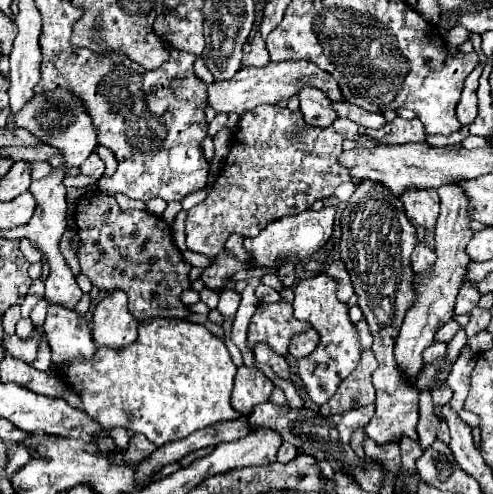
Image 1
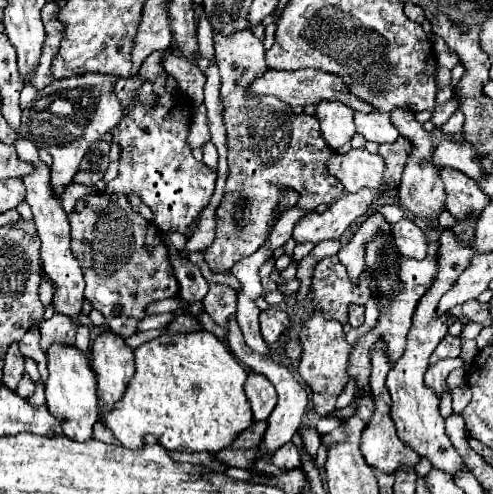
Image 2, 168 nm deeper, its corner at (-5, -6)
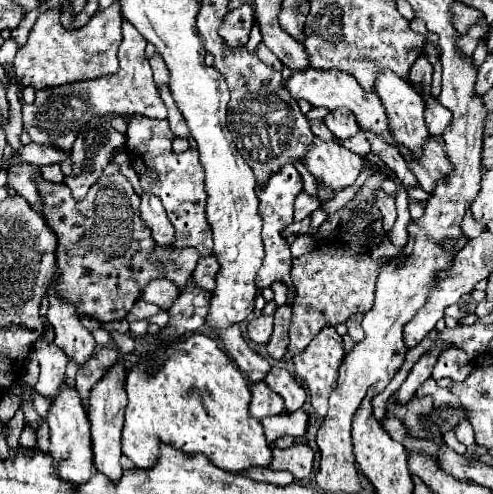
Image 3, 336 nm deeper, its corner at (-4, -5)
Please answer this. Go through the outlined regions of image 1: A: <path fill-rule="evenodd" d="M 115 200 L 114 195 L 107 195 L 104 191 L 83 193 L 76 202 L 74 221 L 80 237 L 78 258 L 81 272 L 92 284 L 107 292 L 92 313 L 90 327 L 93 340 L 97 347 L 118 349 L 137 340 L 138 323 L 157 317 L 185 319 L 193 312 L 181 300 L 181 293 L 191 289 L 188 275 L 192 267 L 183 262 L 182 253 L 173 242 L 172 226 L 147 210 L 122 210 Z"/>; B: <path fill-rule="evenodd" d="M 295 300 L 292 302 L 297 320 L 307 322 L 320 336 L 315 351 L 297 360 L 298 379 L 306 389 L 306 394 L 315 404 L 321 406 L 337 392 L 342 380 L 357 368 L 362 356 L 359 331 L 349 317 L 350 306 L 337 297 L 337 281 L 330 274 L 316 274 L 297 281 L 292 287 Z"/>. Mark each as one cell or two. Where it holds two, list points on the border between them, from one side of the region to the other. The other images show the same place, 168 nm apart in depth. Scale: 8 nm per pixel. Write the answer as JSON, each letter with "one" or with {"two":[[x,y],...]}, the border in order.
{"A":{"two":[[107,293],[115,288],[121,289],[127,297],[128,311],[138,322]]},"B":"one"}

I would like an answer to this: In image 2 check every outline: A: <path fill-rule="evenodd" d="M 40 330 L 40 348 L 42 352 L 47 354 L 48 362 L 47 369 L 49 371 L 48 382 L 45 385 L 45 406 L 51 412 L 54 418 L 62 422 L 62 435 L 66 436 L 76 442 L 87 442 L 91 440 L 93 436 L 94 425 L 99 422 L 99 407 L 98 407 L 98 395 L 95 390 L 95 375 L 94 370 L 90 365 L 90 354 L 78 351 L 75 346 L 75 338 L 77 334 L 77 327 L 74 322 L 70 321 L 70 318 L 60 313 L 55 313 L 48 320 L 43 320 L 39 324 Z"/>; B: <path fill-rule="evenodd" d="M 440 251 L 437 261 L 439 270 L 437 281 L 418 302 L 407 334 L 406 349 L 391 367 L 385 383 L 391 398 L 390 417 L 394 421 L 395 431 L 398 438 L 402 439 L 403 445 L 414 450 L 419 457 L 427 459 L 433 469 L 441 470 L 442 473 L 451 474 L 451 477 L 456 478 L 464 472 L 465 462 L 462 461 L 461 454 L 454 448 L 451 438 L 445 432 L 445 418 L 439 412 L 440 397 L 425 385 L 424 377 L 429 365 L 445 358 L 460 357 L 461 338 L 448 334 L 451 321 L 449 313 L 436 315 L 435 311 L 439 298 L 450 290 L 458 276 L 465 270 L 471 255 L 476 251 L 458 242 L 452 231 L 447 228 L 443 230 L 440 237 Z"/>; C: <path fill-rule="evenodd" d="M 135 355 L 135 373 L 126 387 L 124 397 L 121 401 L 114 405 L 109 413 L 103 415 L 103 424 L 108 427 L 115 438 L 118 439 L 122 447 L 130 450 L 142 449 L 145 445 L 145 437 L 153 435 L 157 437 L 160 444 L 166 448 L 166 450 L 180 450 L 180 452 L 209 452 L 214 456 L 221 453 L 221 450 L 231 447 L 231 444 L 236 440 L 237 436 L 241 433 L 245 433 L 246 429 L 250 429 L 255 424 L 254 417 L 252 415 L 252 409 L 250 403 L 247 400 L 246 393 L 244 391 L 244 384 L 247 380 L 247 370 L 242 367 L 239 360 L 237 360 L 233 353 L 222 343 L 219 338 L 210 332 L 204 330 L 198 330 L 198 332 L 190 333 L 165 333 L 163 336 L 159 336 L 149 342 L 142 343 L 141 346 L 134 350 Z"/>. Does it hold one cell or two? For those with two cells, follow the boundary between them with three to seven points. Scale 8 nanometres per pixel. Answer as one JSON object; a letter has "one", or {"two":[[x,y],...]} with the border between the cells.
{"A":{"two":[[74,346],[54,344],[48,350],[48,353]]},"B":{"two":[[447,332],[430,354],[428,358],[429,364]]},"C":"one"}

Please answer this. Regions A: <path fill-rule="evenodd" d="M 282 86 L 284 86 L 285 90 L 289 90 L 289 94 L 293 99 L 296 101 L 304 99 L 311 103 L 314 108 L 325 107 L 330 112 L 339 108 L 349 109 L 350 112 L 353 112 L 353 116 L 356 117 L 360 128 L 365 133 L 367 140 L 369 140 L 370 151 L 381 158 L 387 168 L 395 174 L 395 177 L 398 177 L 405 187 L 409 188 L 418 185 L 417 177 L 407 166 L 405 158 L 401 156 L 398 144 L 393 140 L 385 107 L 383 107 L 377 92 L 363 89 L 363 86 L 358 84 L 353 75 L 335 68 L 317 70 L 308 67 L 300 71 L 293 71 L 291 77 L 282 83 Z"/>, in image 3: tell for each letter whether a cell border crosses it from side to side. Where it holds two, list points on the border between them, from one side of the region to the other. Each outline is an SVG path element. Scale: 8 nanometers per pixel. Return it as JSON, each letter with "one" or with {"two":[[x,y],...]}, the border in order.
{"A":{"two":[[363,130],[370,129],[377,135],[395,144]]}}

